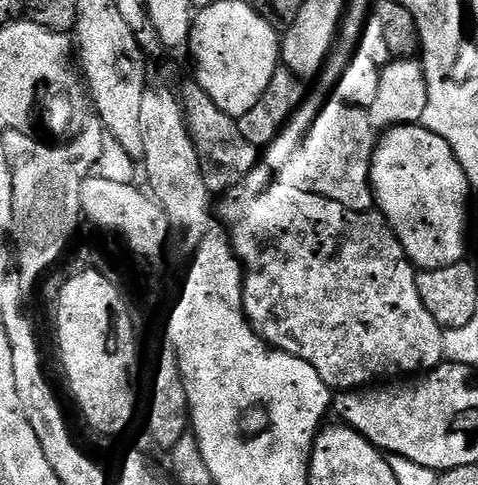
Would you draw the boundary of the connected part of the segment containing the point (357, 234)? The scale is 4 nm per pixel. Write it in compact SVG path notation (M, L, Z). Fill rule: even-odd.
M271 184L268 190L263 190L260 194L247 194L244 198L235 197L239 196L227 196L220 201L224 202L220 204L219 208L217 206L217 218L218 221L220 218L228 226L226 229L229 231L232 245L240 259L247 264L256 262L260 272L271 281L271 290L264 292L263 299L259 302L259 311L253 314L254 325L257 327L260 337L269 346L313 364L313 368L317 368L317 372L327 381L328 386L339 392L355 392L360 388L382 383L384 380L419 376L444 365L445 359L448 357L445 331L442 326L437 324L433 312L429 310L423 299L421 278L420 275L415 275L417 273L415 263L407 257L407 250L382 214L350 210L325 196L317 196L313 192L300 192L298 188L285 188L278 184Z

